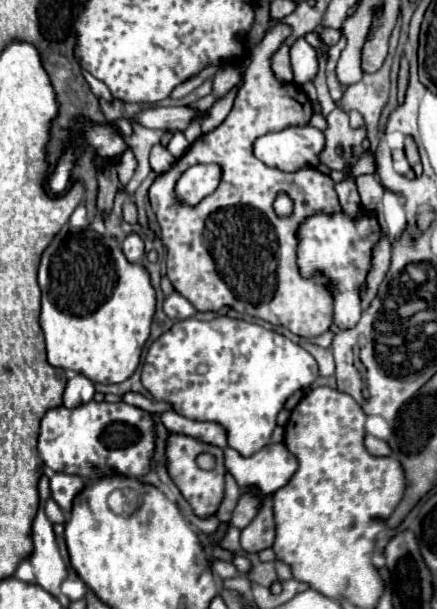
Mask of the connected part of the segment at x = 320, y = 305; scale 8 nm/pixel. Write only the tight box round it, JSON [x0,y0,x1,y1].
[149,25,339,337]

